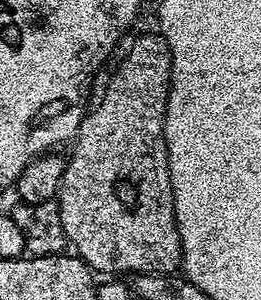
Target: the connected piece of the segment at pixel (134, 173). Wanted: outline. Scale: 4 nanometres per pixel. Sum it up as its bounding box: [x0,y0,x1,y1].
[56,34,182,276]

